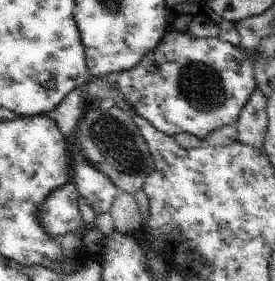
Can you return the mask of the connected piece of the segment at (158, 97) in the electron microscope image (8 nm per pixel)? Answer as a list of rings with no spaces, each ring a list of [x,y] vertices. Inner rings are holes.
[[[172,30],[132,70],[120,72],[112,82],[135,114],[146,118],[154,128],[170,136],[192,134],[205,143],[210,132],[237,124],[241,110],[257,87],[250,56],[219,38],[196,38],[189,32]]]

